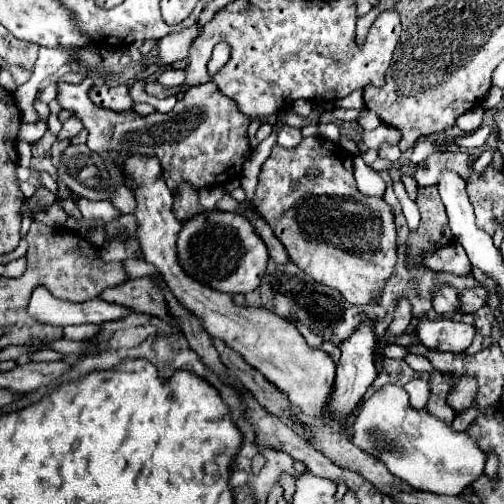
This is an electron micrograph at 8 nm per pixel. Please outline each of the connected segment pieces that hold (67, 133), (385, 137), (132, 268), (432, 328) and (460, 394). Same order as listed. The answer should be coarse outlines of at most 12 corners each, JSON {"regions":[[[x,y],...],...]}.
{"regions":[[[63,122],[59,140],[73,138],[83,126],[81,122]],[[381,124],[361,134],[361,142],[373,150],[397,144],[401,132]],[[123,260],[129,278],[157,274],[153,264]],[[423,314],[417,324],[429,350],[463,352],[473,342],[473,324]],[[461,378],[447,402],[455,412],[471,406],[477,392],[473,378]]]}

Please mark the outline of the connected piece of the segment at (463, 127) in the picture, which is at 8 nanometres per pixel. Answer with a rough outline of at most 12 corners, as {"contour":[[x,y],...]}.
{"contour":[[483,108],[465,112],[455,126],[471,134],[481,126]]}

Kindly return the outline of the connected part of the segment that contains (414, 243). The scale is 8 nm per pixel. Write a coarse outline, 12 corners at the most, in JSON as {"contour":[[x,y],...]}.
{"contour":[[435,186],[419,188],[421,224],[407,240],[419,258],[455,238]]}

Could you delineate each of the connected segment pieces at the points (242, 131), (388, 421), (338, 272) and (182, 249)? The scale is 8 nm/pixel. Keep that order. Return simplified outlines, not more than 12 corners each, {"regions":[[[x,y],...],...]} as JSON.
{"regions":[[[93,80],[57,84],[89,148],[157,156],[167,186],[221,186],[251,156],[251,118],[213,82],[167,114],[113,112]],[[405,390],[363,408],[355,446],[409,486],[461,494],[487,460]],[[307,136],[253,204],[289,258],[351,304],[397,260],[391,206]],[[237,212],[183,222],[181,268],[227,294],[253,292],[267,246]]]}

